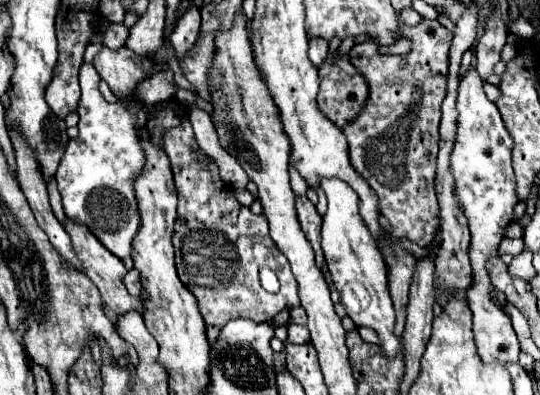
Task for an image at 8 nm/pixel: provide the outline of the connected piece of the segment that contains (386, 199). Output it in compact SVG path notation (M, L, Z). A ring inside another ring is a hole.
M399 20L399 32L395 34L397 40L407 38L411 40L411 50L403 56L395 54L379 54L375 44L357 44L351 50L353 66L365 76L369 84L369 100L361 112L361 116L343 128L343 134L349 140L349 156L353 168L369 182L369 186L377 192L381 214L389 220L391 230L387 236L395 246L395 256L391 252L385 254L389 262L389 294L393 298L396 312L394 334L401 338L405 327L405 308L408 304L409 284L413 276L413 268L417 258L407 254L397 246L401 236L417 242L419 246L429 246L435 236L435 228L439 226L439 202L435 192L435 160L437 160L437 142L439 142L439 126L441 121L441 100L445 98L445 72L447 72L447 56L451 48L451 32L445 30L439 22L421 20L417 26L407 26Z

